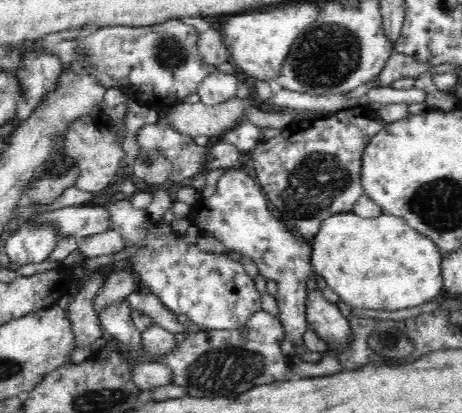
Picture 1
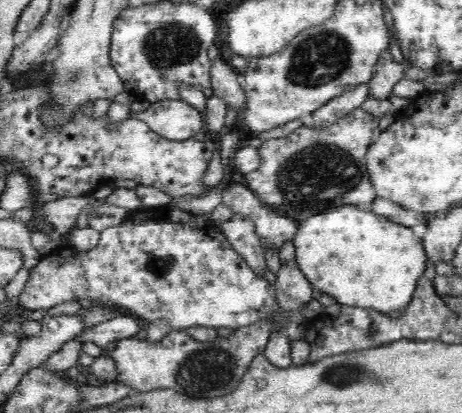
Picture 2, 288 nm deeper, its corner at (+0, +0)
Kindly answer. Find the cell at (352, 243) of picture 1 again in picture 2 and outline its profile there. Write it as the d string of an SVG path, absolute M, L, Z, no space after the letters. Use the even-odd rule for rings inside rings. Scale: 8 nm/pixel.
M340 206L324 214L316 214L306 222L298 222L298 234L294 238L296 264L300 272L310 280L310 284L324 294L334 296L340 306L358 306L364 310L376 310L380 314L390 314L392 310L406 310L408 302L418 290L418 282L426 272L426 246L424 240L416 238L412 228L394 224L366 208L360 206Z

